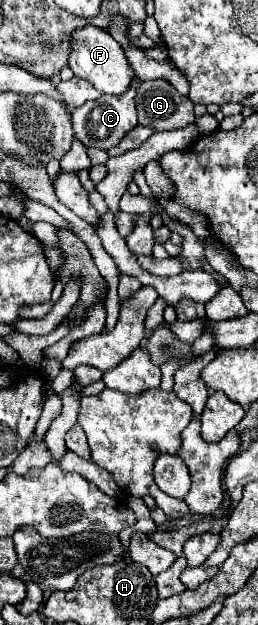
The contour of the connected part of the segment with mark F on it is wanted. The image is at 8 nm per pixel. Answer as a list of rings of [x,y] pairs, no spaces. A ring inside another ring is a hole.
[[[87,25],[85,29],[77,29],[71,37],[71,55],[69,55],[69,67],[71,71],[89,81],[97,91],[107,93],[107,95],[123,95],[129,85],[135,79],[135,71],[131,67],[131,63],[125,57],[123,47],[103,29],[95,27],[95,25]]]

